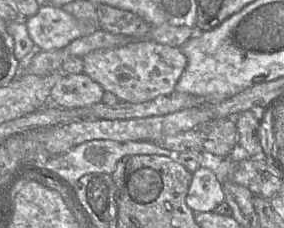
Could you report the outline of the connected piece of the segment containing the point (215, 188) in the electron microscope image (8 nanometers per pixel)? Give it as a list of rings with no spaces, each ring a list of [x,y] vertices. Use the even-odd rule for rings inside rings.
[[[202,165],[192,173],[192,181],[185,199],[192,211],[213,212],[224,200],[221,183],[209,166]]]

